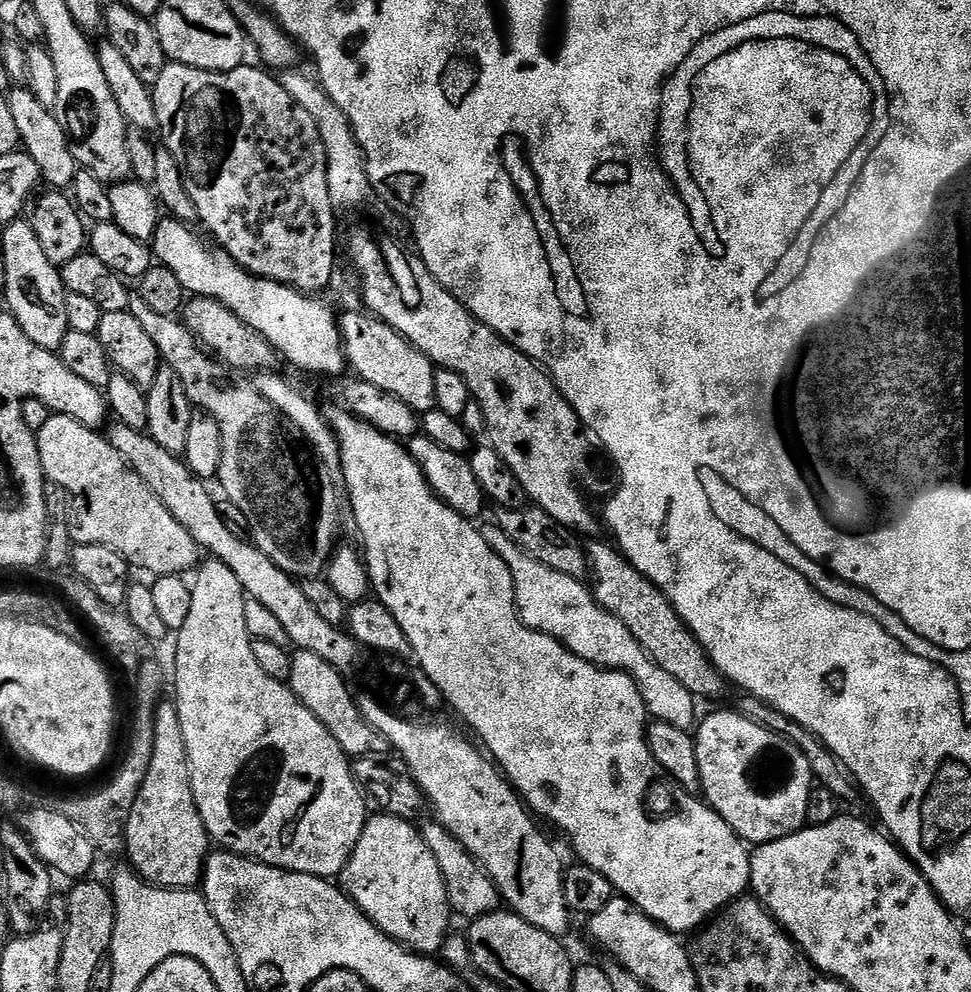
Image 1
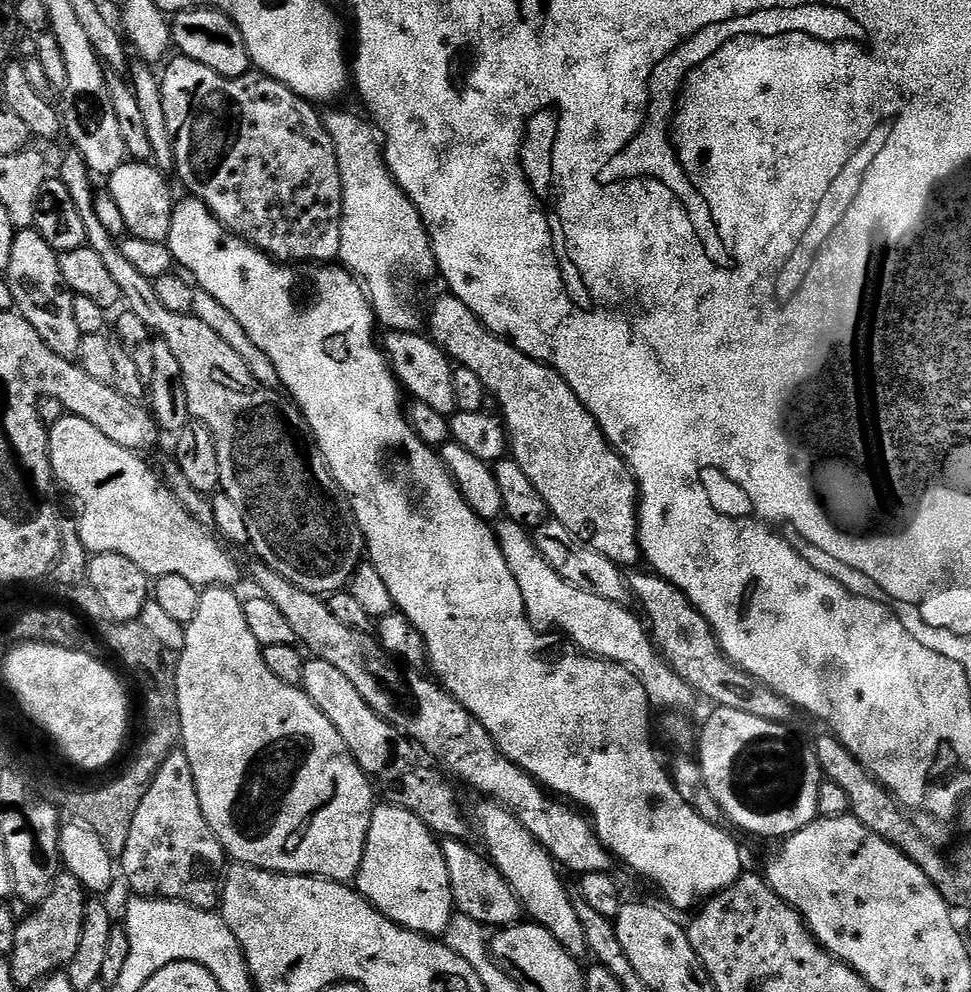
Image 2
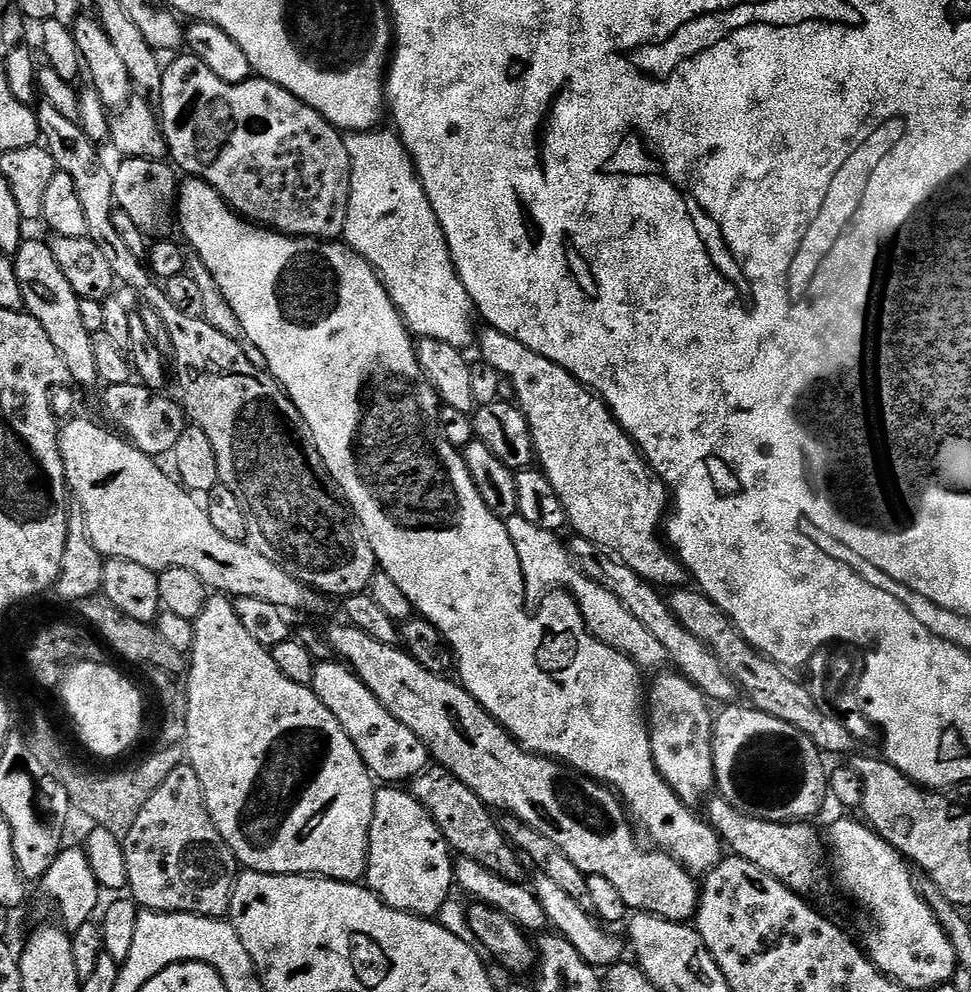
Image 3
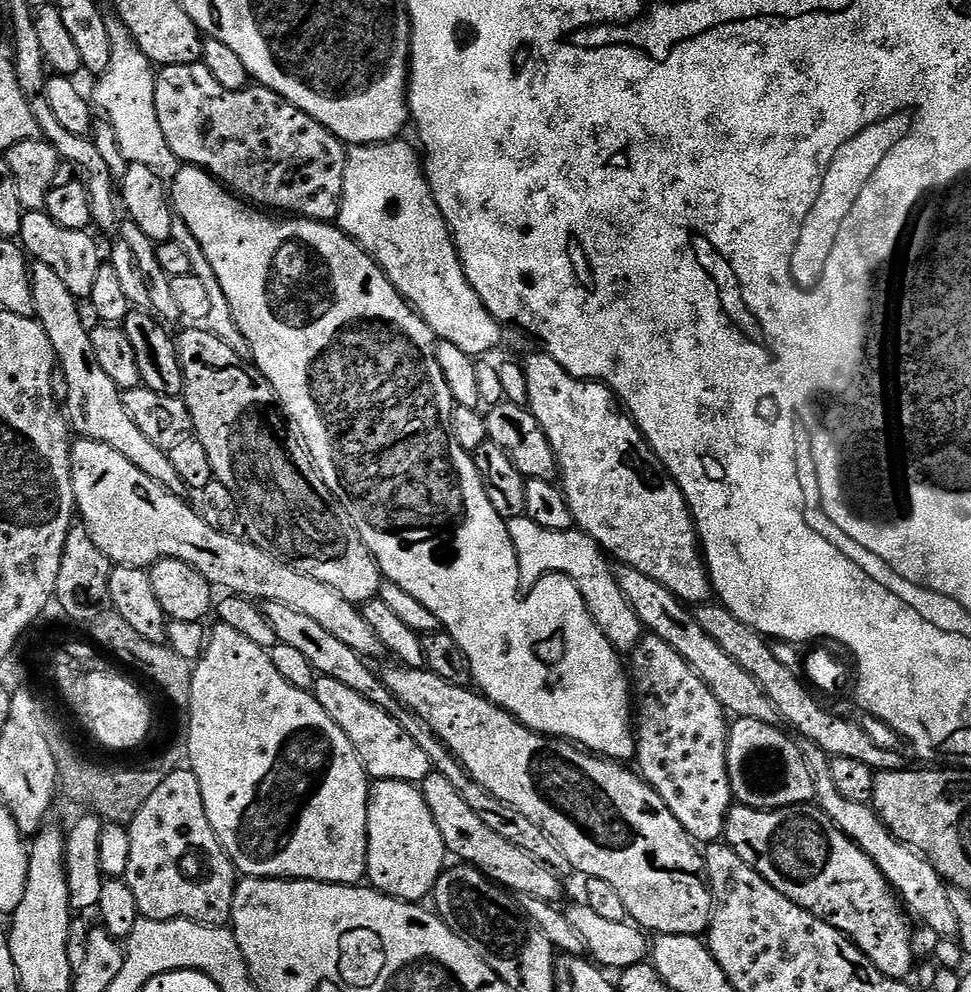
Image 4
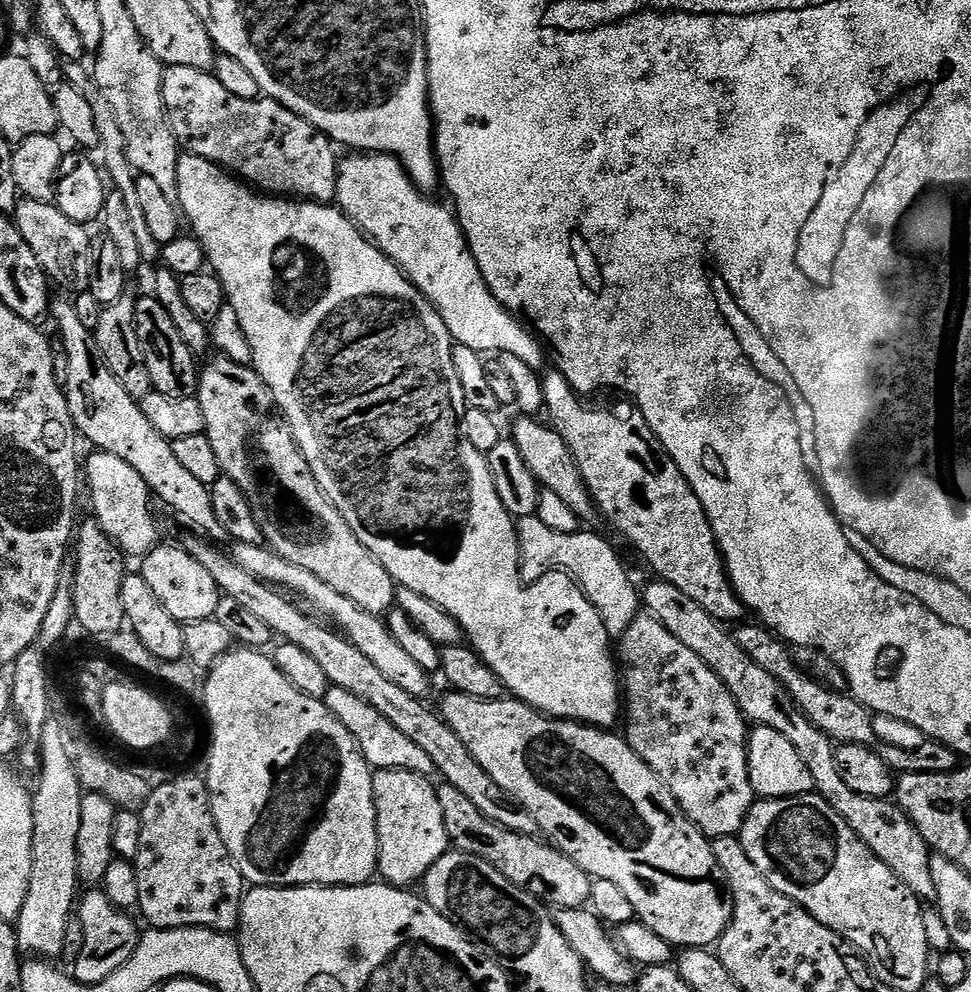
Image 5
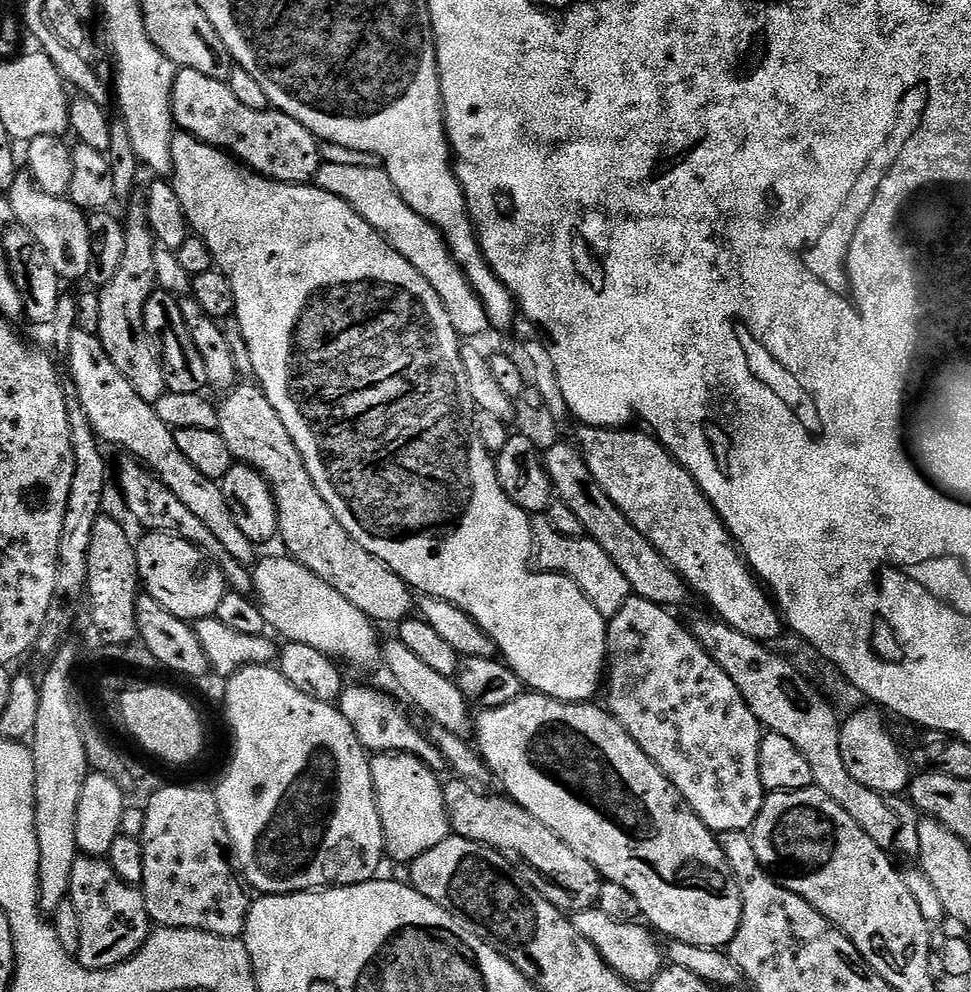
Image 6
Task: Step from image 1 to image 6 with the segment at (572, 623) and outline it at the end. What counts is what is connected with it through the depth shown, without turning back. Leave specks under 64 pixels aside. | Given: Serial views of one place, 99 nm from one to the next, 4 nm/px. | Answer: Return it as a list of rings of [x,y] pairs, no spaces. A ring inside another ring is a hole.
[[[540,514],[532,520],[532,535],[534,537],[534,556],[539,567],[545,572],[554,572],[558,576],[568,576],[586,594],[586,598],[606,618],[618,614],[622,606],[633,595],[630,582],[626,582],[626,577],[618,566],[614,566],[610,554],[598,546],[598,542],[589,540],[584,536],[570,538],[566,534],[558,534],[554,530],[551,520],[547,515]]]

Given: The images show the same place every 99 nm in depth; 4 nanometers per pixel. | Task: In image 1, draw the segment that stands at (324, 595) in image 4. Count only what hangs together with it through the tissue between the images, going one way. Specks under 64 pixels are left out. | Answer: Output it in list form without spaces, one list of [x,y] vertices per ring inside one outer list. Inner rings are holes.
[[[53,414],[42,426],[42,430],[36,437],[36,445],[42,458],[44,475],[49,481],[52,480],[60,488],[65,488],[80,505],[77,506],[76,524],[71,525],[73,545],[77,544],[101,544],[118,550],[128,560],[129,565],[145,568],[152,572],[153,577],[174,576],[188,574],[201,563],[202,552],[196,547],[186,526],[158,502],[158,498],[148,489],[146,482],[138,478],[136,471],[128,467],[128,463],[113,450],[111,444],[99,431],[88,428],[81,421]]]

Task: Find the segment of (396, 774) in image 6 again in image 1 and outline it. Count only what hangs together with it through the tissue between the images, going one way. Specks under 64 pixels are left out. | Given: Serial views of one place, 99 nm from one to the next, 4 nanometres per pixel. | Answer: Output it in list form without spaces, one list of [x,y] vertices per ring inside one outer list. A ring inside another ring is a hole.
[[[369,815],[358,838],[358,846],[353,850],[338,880],[344,893],[360,907],[362,914],[366,914],[366,918],[370,918],[370,922],[374,922],[374,926],[378,926],[378,930],[390,938],[421,954],[436,954],[443,949],[444,941],[450,935],[446,882],[442,878],[442,870],[438,870],[438,861],[430,846],[426,846],[420,836],[420,828],[415,823],[393,816]]]

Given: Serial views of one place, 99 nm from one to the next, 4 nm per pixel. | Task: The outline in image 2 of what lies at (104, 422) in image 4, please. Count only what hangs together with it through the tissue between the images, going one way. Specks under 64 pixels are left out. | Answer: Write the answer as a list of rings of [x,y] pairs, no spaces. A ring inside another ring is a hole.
[[[35,228],[17,231],[6,279],[15,311],[24,316],[26,322],[34,326],[34,330],[38,330],[38,338],[42,338],[42,342],[46,342],[54,354],[75,361],[80,349],[81,334],[78,322],[74,322],[74,294],[62,278],[60,256]]]

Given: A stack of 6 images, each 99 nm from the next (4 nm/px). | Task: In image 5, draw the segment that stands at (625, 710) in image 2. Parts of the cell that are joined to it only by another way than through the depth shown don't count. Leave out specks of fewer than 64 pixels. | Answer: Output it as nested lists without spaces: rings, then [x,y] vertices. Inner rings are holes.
[[[187,154],[181,155],[178,162],[175,195],[178,197],[179,211],[186,217],[187,223],[188,220],[192,223],[191,231],[204,248],[211,271],[224,284],[227,303],[238,314],[238,322],[242,322],[242,330],[252,351],[251,367],[255,368],[272,391],[276,406],[285,420],[308,420],[308,428],[312,431],[312,441],[306,444],[307,451],[311,453],[308,464],[330,502],[334,502],[342,518],[346,518],[350,530],[358,534],[362,546],[366,546],[379,558],[399,587],[414,590],[430,598],[430,602],[440,608],[446,609],[460,623],[467,643],[480,653],[490,670],[498,674],[505,689],[515,699],[538,709],[545,716],[579,720],[582,724],[611,729],[612,723],[622,716],[622,684],[618,679],[618,664],[614,659],[613,645],[612,648],[608,645],[610,637],[606,626],[598,610],[572,577],[549,574],[533,584],[525,586],[522,583],[520,539],[516,536],[517,521],[508,513],[506,506],[502,506],[502,498],[498,496],[498,490],[494,486],[487,455],[474,450],[474,446],[470,446],[470,442],[460,435],[461,413],[456,412],[456,407],[464,404],[464,391],[462,382],[458,382],[458,370],[454,370],[454,341],[436,307],[412,285],[400,265],[395,264],[381,248],[377,248],[339,207],[261,194],[219,164],[201,156]]]

